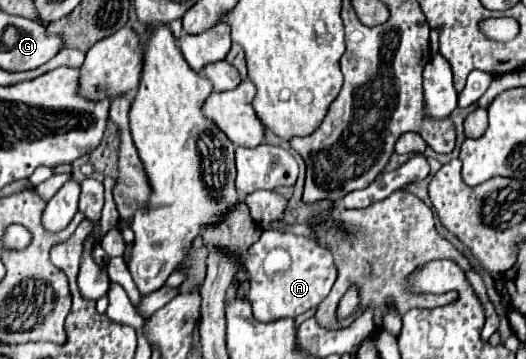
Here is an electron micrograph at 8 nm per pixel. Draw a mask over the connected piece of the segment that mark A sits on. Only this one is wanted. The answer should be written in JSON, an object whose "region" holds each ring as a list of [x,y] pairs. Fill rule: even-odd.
{"region":[[[264,231],[262,237],[256,241],[256,245],[252,245],[252,251],[248,251],[248,263],[244,265],[248,271],[248,285],[250,285],[248,301],[252,305],[254,317],[264,323],[272,323],[284,317],[294,319],[306,313],[308,309],[320,305],[330,293],[338,275],[334,257],[330,255],[328,249],[324,249],[322,245],[314,243],[308,237],[300,237],[290,231]],[[272,249],[284,249],[290,253],[292,263],[284,273],[274,273],[274,275],[264,273],[262,261]]]}

